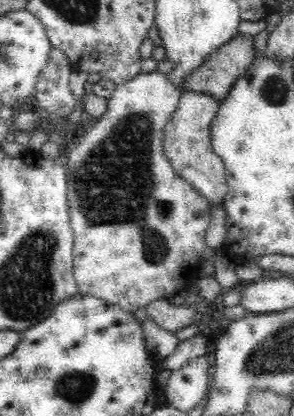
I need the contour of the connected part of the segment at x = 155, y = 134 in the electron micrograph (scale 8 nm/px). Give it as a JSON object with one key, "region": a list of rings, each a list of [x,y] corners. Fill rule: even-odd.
{"region":[[[157,69],[146,73],[138,73],[132,80],[124,84],[115,86],[115,91],[107,100],[107,109],[97,122],[80,138],[78,146],[69,152],[65,150],[67,156],[67,183],[68,195],[67,204],[69,209],[70,226],[74,233],[73,242],[73,278],[76,281],[79,294],[95,296],[105,300],[109,304],[116,304],[124,312],[137,314],[144,310],[145,306],[156,299],[166,299],[170,295],[175,295],[187,290],[194,280],[198,279],[198,272],[204,261],[203,251],[206,248],[205,232],[208,228],[210,212],[212,206],[209,201],[188,184],[170,165],[169,158],[163,151],[163,131],[166,123],[170,120],[172,113],[177,109],[182,91],[169,82],[169,77],[160,73]]]}

